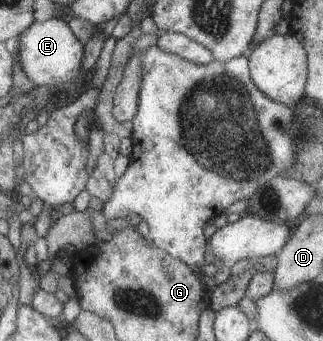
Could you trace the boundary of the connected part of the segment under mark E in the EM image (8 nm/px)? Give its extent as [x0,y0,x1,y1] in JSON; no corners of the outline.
[16,16,89,92]

